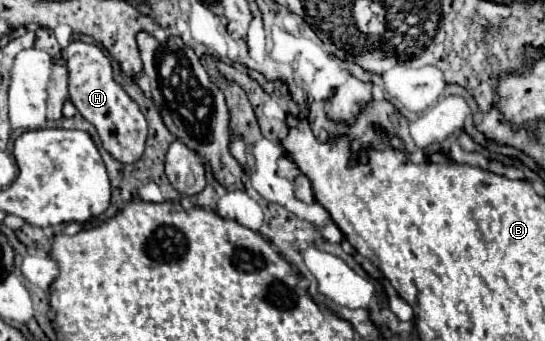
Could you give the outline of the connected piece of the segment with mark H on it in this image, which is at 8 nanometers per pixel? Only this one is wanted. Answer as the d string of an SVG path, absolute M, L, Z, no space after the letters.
M71 42L63 50L69 68L69 96L79 114L91 122L103 142L103 148L119 162L137 162L145 150L147 120L143 118L139 106L131 102L127 92L113 80L113 68L107 56L95 44Z

